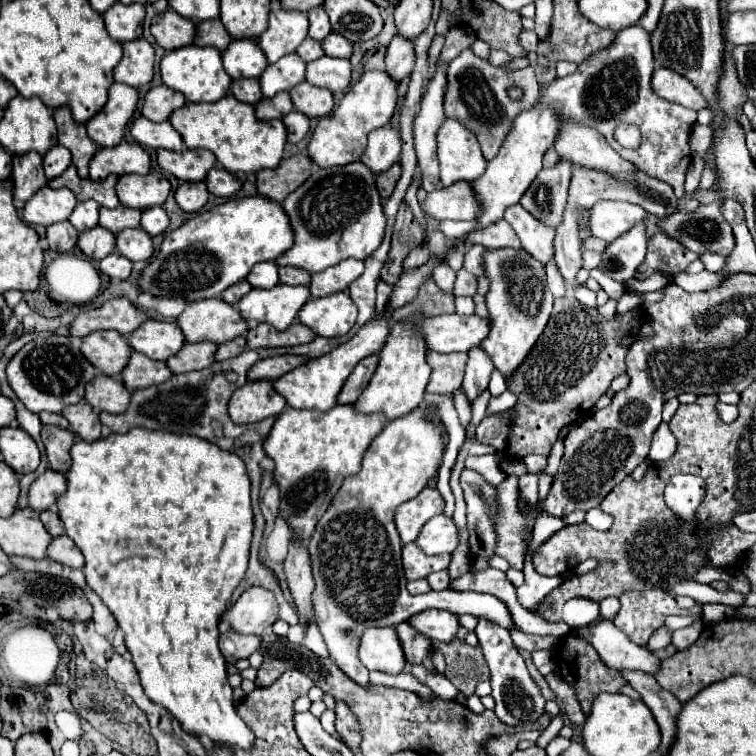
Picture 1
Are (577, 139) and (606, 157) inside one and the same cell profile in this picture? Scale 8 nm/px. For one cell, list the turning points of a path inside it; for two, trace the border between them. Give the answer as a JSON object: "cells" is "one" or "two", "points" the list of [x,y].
{"cells":"one","points":[[592,146]]}

